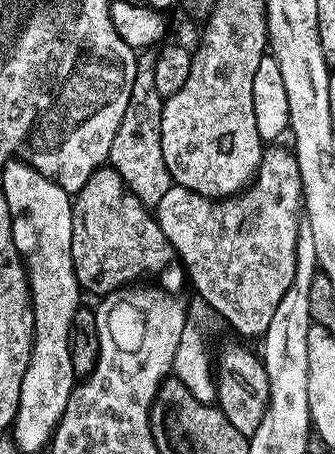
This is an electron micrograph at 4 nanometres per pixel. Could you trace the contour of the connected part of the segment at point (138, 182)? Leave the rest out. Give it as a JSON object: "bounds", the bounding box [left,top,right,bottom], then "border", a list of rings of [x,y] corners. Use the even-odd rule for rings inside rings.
{"bounds":[108,66,172,206],"border":[[[146,66],[139,67],[138,72],[134,75],[134,89],[130,92],[130,105],[120,122],[120,130],[116,130],[116,138],[112,138],[112,150],[108,161],[109,167],[115,168],[120,174],[120,178],[124,178],[128,190],[132,190],[132,194],[136,194],[136,198],[140,198],[140,202],[147,206],[157,206],[160,198],[164,198],[164,194],[168,194],[168,190],[172,186],[160,142],[160,118],[163,103],[163,97],[156,94],[153,71]]]}

